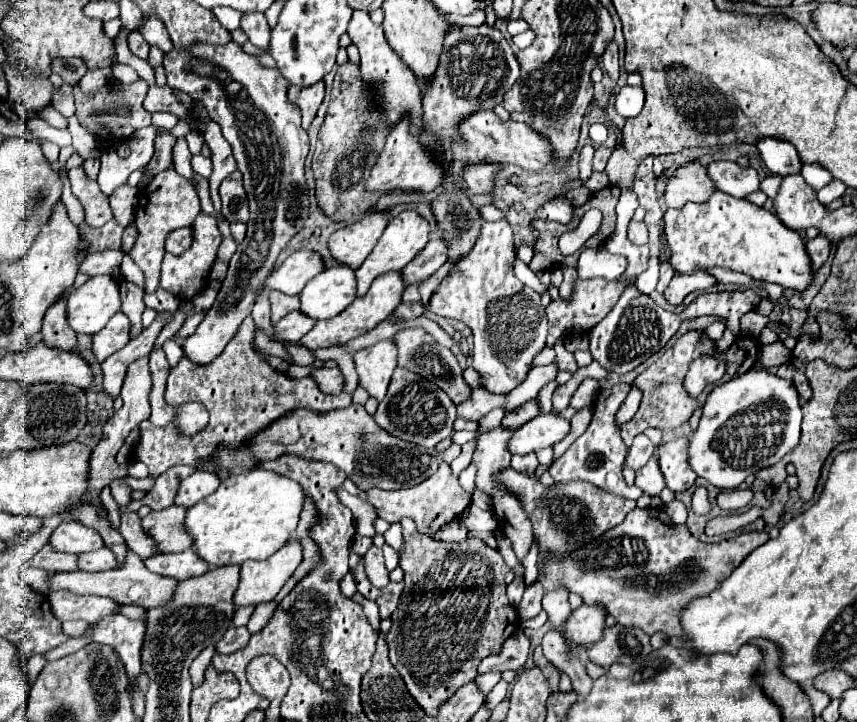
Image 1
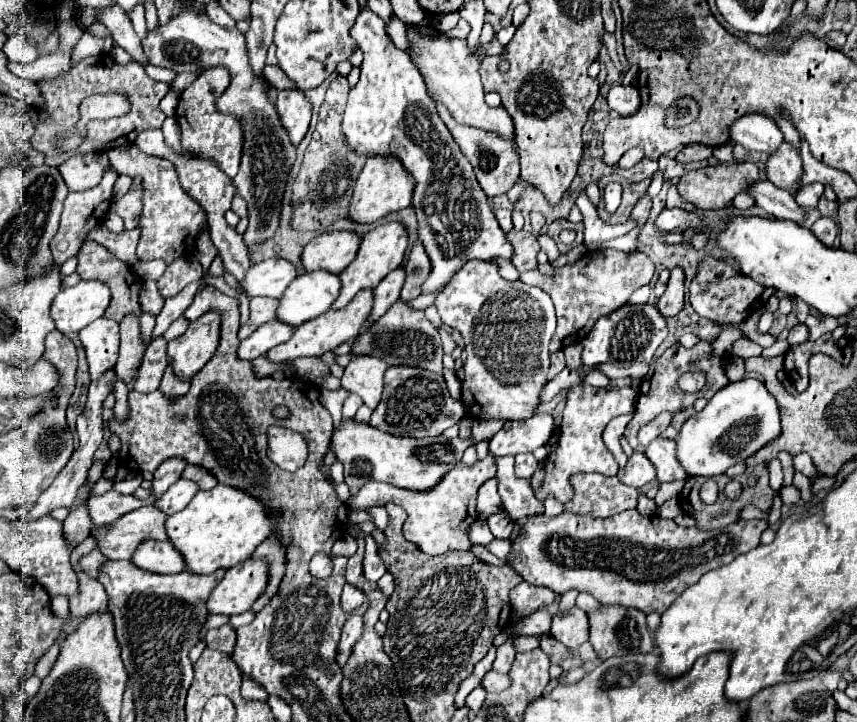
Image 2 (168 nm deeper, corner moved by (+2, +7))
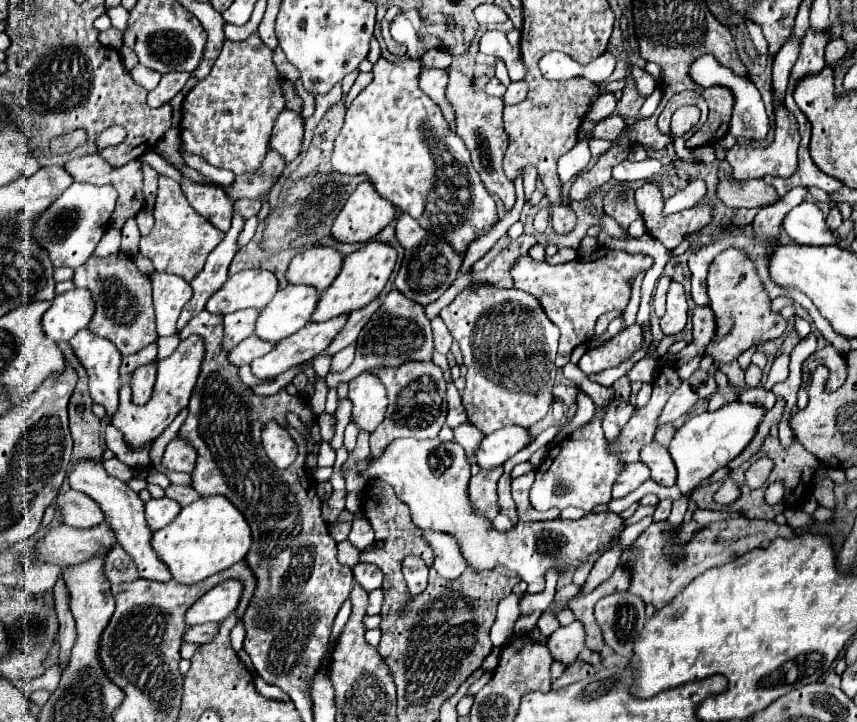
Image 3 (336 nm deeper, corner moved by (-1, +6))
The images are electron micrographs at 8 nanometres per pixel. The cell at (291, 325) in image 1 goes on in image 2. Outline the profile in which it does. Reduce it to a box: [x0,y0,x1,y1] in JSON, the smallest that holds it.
[238,320,296,360]

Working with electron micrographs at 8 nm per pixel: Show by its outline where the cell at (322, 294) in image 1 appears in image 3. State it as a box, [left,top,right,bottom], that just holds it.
[253,285,317,343]

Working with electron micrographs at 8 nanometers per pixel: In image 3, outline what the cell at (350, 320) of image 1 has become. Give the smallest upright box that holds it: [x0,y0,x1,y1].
[251,315,347,379]

